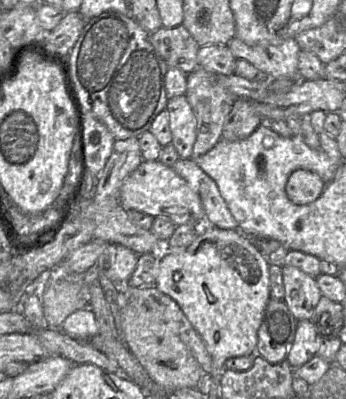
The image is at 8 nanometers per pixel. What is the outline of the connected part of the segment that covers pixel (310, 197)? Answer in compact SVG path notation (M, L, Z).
M297 169L288 177L285 191L296 205L306 205L315 201L323 192L326 183L314 172Z

